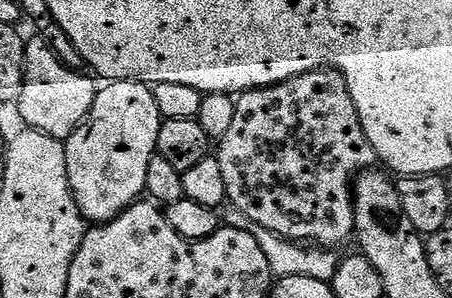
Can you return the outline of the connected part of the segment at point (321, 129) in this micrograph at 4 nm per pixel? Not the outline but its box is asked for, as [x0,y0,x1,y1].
[214,67,378,251]

